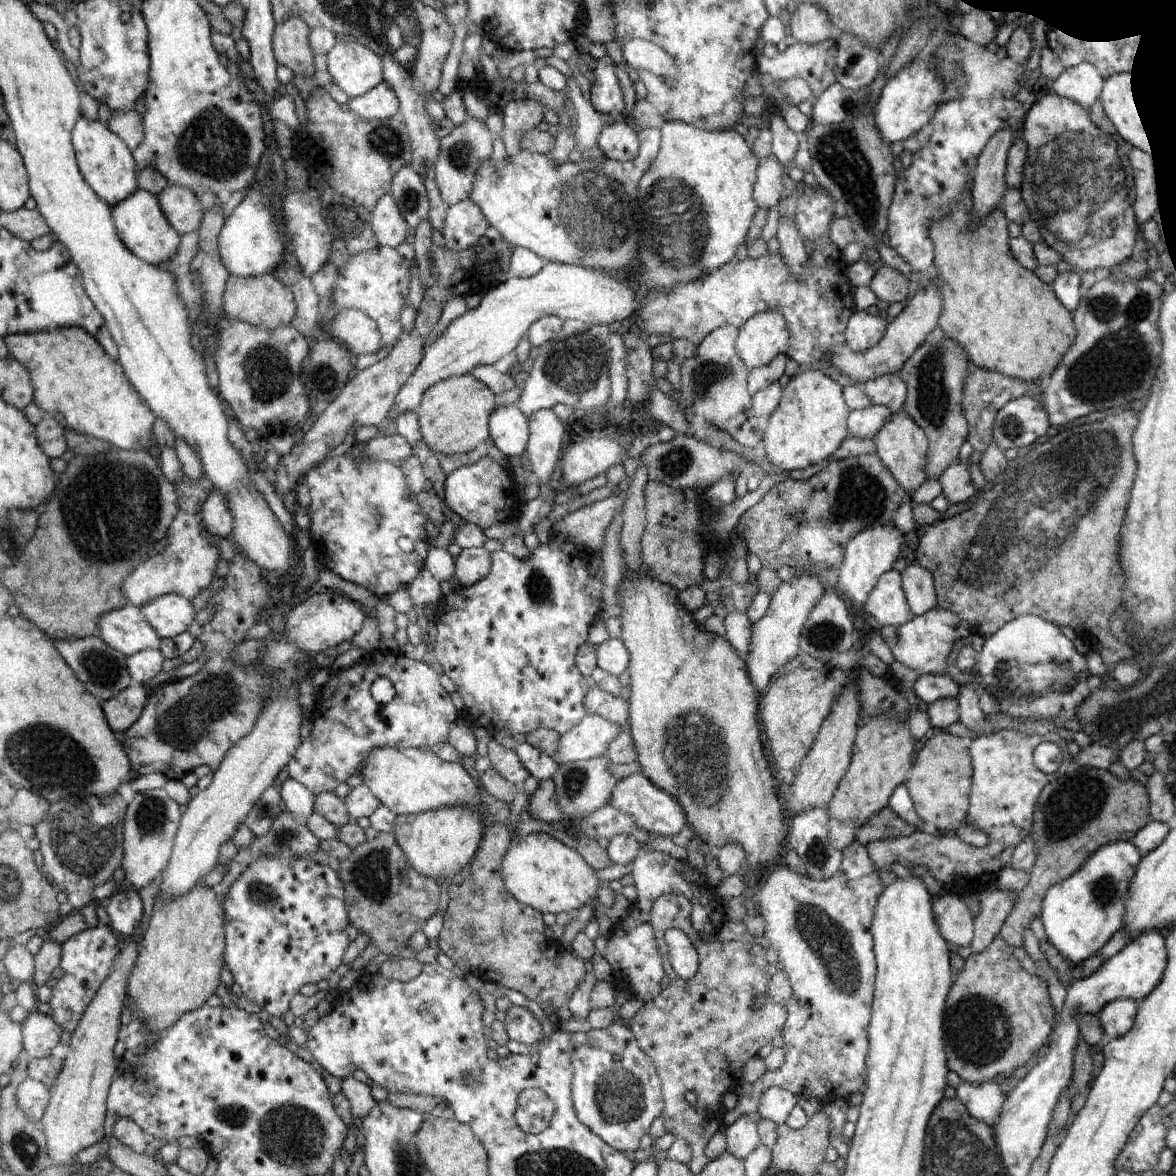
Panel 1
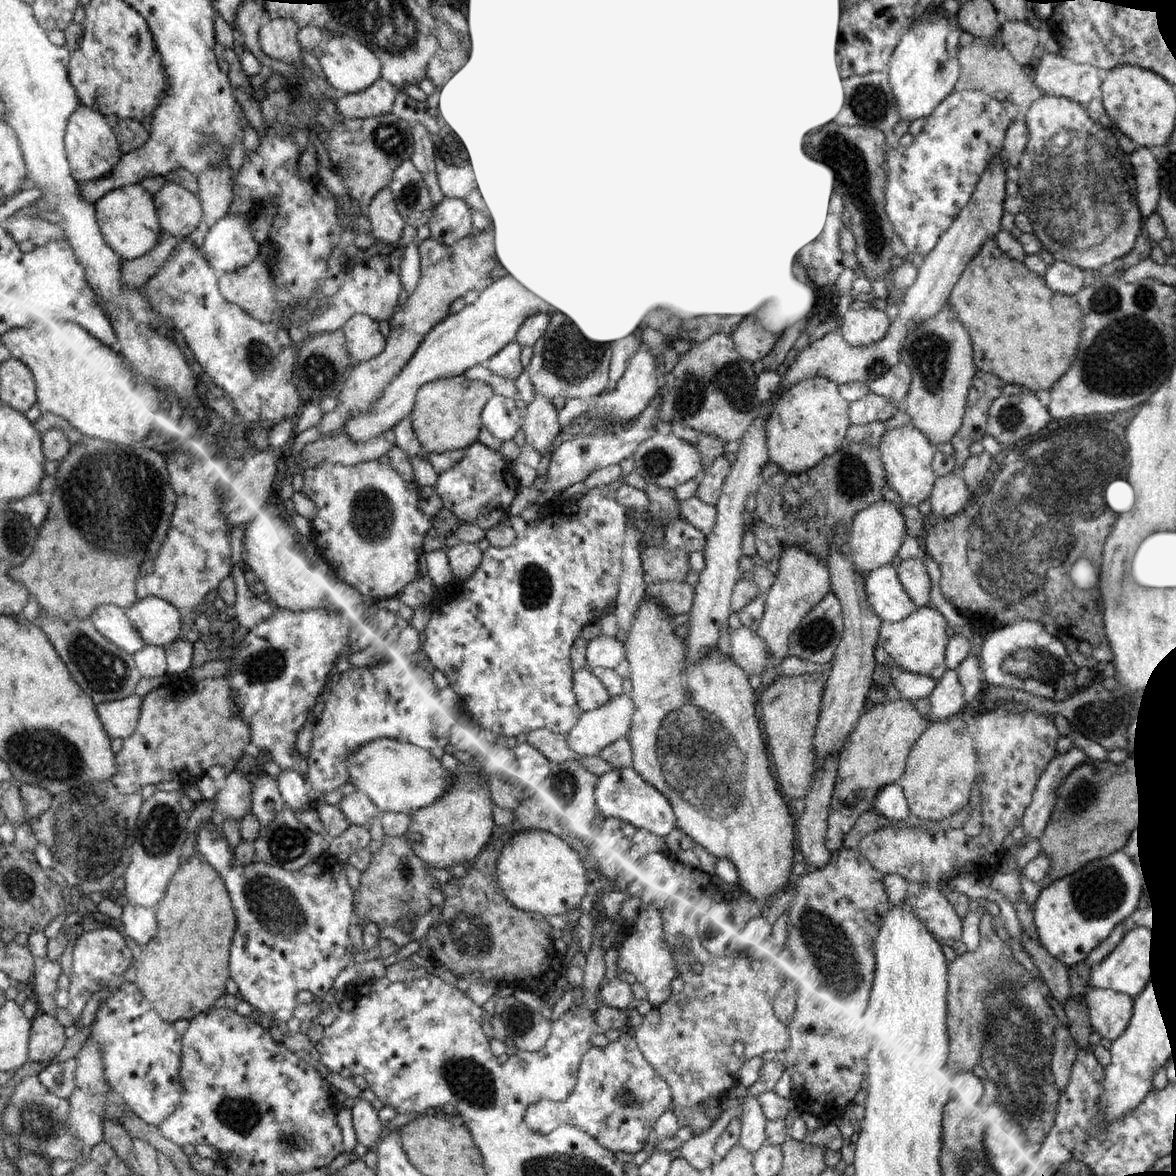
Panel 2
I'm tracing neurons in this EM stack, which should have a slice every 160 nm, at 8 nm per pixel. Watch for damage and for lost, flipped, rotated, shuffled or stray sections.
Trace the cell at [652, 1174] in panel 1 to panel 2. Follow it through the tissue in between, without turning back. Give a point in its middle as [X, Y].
[654, 1173]

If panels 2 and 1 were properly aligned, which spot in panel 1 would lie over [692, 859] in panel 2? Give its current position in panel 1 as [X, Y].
[696, 863]

